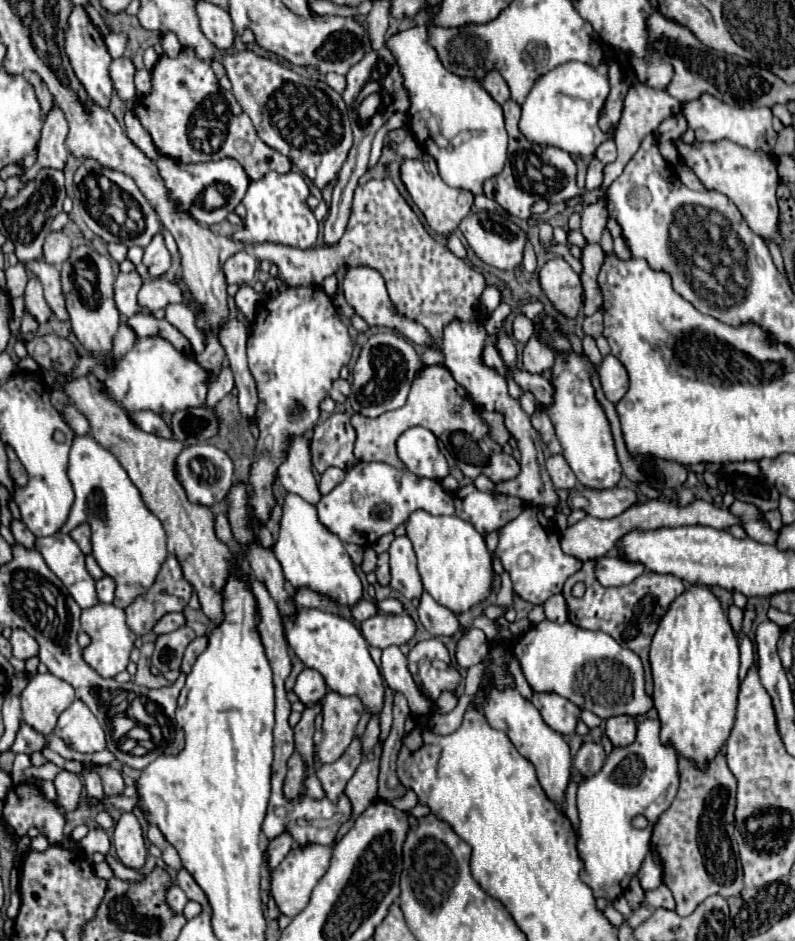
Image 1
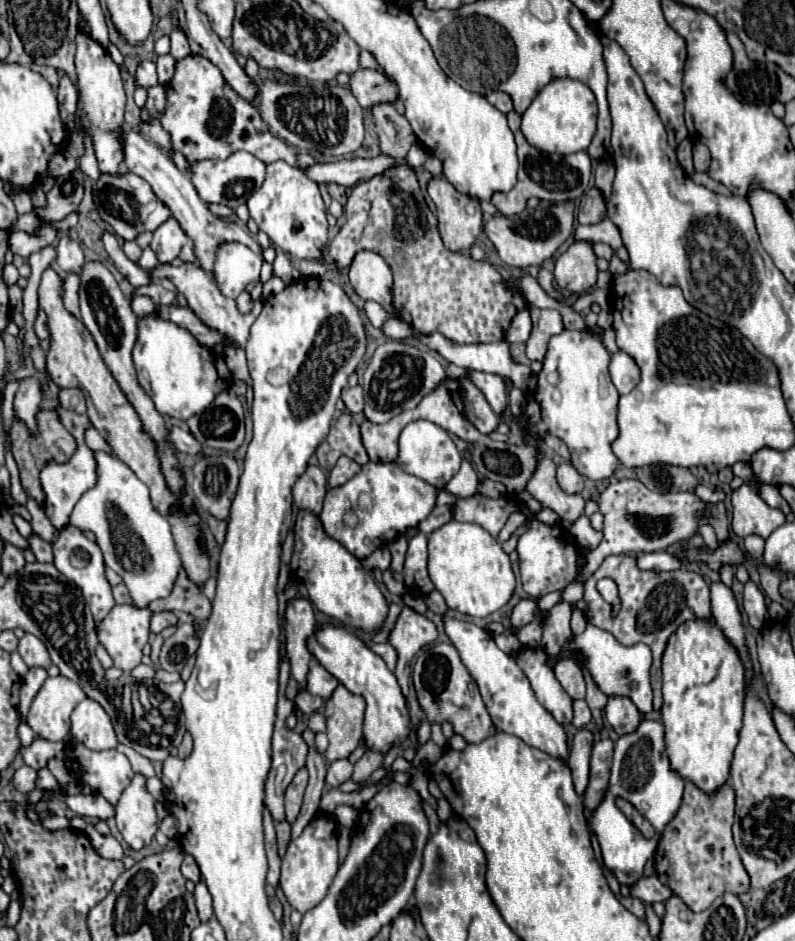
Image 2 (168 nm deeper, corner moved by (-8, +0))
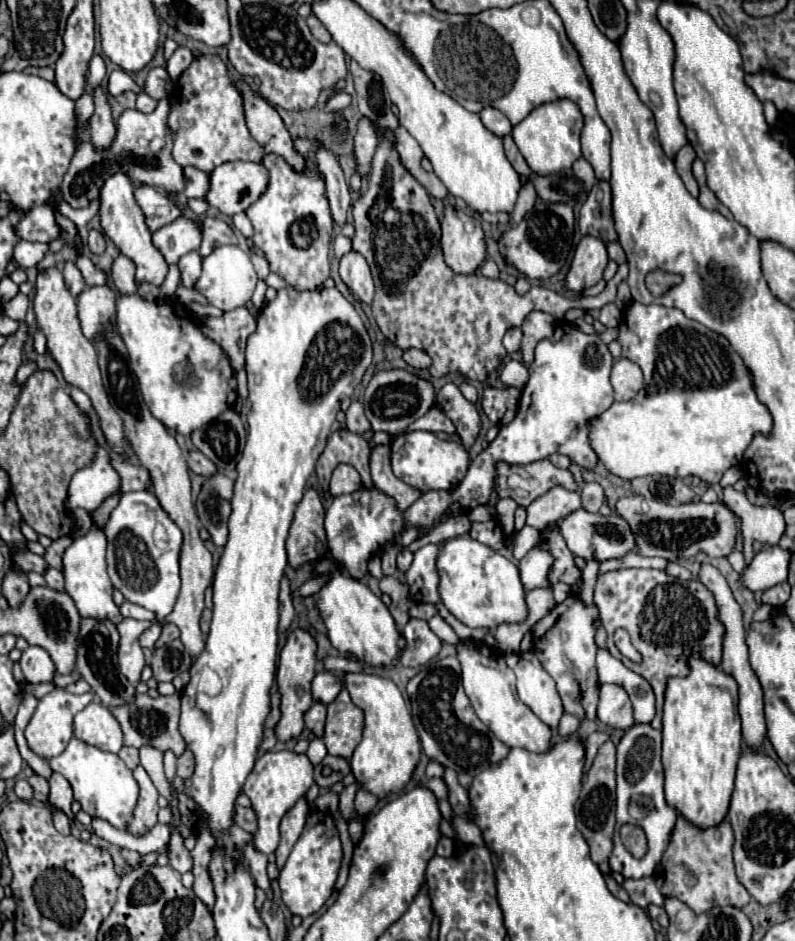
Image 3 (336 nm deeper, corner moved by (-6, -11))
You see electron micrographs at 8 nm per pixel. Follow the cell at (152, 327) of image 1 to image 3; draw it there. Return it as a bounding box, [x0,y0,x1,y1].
[201,307,255,371]

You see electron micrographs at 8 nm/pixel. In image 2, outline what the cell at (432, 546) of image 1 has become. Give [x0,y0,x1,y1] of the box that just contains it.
[429,520,515,618]

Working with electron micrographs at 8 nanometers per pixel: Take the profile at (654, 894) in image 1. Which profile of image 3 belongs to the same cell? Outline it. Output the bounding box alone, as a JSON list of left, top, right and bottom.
[623,877,663,907]

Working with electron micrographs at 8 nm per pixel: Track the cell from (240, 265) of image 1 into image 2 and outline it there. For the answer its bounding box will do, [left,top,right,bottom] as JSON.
[215,242,263,298]

